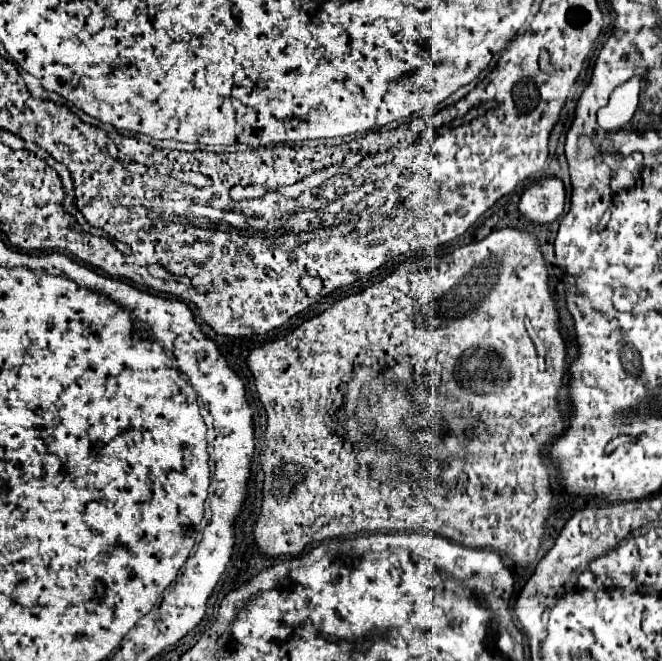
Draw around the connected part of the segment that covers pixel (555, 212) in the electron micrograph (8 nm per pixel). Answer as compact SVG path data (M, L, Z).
M558 177L532 181L520 199L520 213L536 223L552 223L564 211L566 189Z

